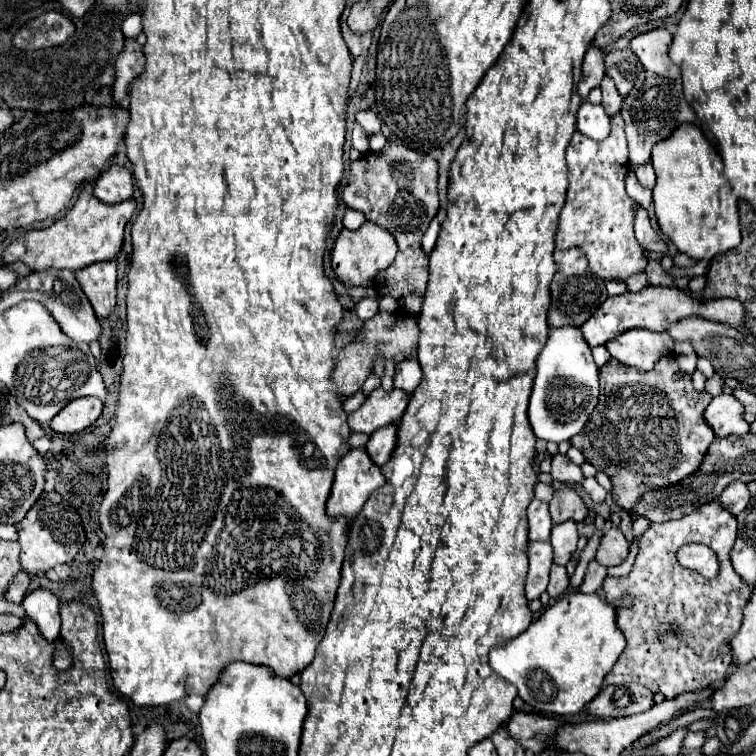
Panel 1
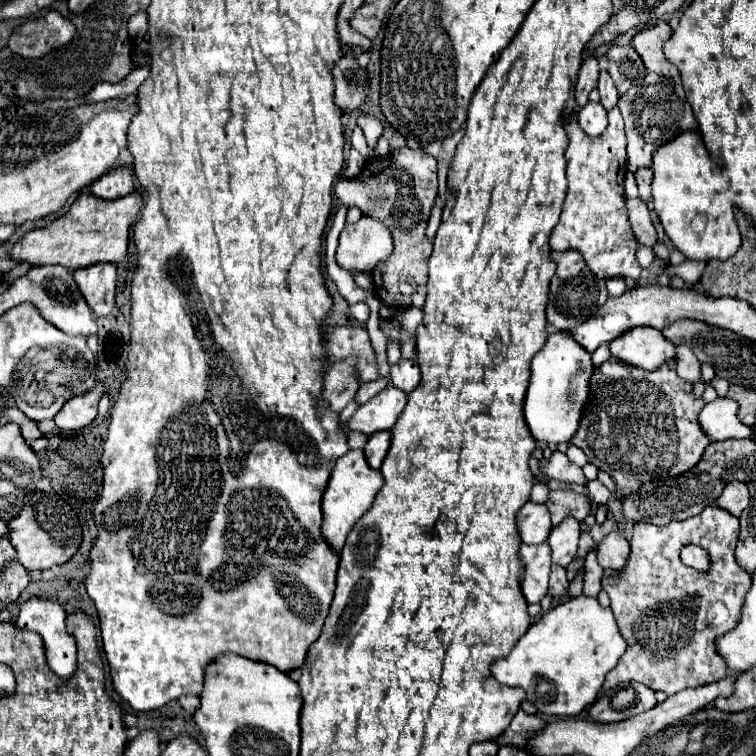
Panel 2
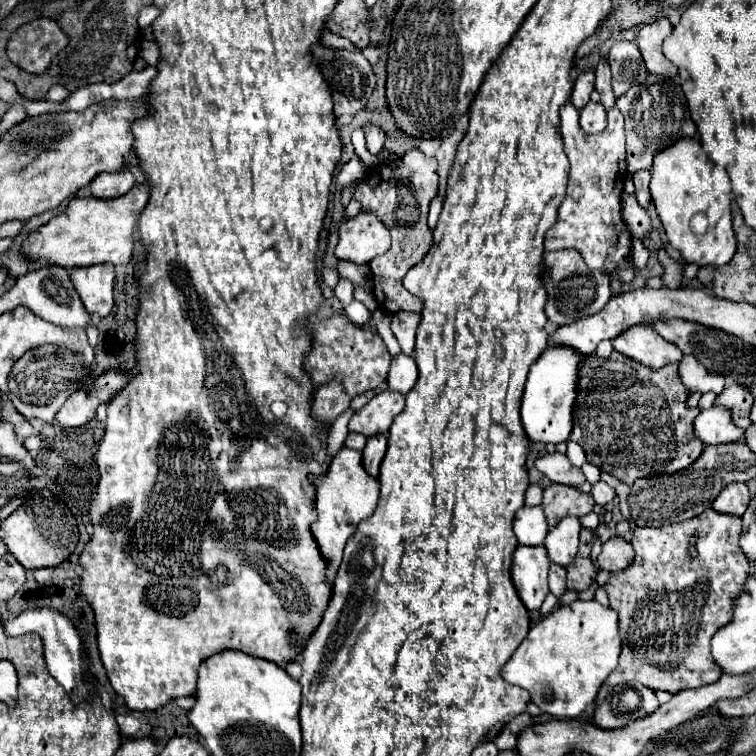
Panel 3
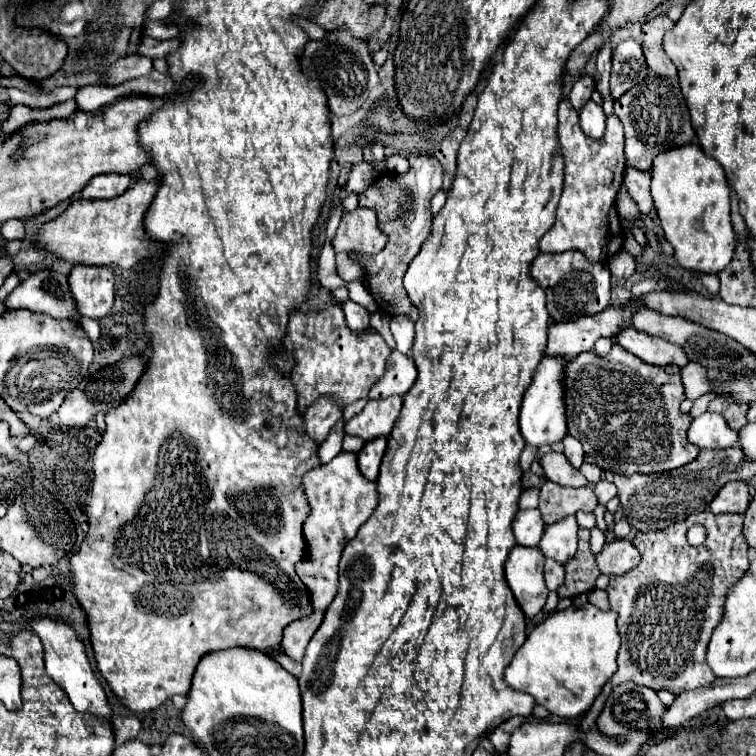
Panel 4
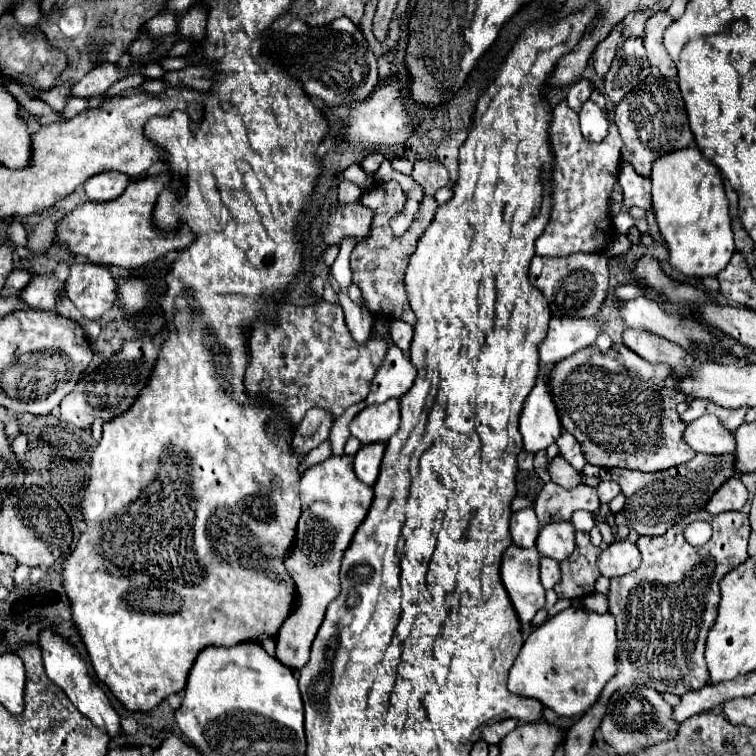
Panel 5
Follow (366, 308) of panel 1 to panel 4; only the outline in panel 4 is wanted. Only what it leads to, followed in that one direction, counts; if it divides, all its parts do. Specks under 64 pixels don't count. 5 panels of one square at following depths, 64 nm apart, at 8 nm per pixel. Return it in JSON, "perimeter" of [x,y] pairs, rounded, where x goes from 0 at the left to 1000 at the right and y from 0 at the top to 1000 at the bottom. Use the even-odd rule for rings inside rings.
{"perimeter":[[[458,397],[458,399],[452,402],[452,410],[455,410],[458,426],[460,426],[460,431],[463,431],[466,437],[481,439],[481,437],[489,434],[489,413],[487,413],[481,405],[476,405],[476,402],[466,399],[466,397]]]}

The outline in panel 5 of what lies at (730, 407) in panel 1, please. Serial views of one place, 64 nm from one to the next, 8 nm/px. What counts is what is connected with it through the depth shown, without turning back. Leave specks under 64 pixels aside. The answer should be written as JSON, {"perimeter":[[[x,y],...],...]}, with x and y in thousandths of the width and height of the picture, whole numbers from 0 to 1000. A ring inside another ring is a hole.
{"perimeter":[[[931,548],[929,552],[910,561],[905,571],[905,582],[913,593],[931,601],[968,601],[974,595],[974,579],[968,571],[963,571],[952,556],[942,548]]]}

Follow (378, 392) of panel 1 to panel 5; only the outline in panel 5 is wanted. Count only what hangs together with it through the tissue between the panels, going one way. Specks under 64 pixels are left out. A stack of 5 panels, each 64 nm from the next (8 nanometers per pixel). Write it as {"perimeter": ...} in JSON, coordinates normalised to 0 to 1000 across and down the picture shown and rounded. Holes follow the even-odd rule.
{"perimeter":[[[511,529],[508,534],[484,537],[463,558],[463,574],[479,587],[511,585],[529,563],[529,529]]]}

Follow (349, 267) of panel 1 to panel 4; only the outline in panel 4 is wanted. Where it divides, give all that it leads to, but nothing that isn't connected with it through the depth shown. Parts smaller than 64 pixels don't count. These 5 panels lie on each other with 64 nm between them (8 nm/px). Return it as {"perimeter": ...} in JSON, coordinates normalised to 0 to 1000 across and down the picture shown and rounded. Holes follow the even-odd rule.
{"perimeter":[[[474,275],[468,280],[455,280],[439,325],[442,333],[492,339],[511,325],[511,317],[511,310],[500,302],[497,280],[487,275]]]}

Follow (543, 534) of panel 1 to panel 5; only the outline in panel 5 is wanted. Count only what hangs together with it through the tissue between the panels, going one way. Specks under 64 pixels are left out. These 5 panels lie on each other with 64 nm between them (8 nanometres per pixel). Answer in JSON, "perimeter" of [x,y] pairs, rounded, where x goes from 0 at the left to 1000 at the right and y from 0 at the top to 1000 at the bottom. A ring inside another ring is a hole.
{"perimeter":[[[704,672],[677,680],[675,706],[677,706],[677,714],[683,722],[704,725],[709,720],[712,704],[714,704],[714,690],[712,690],[712,683]]]}

